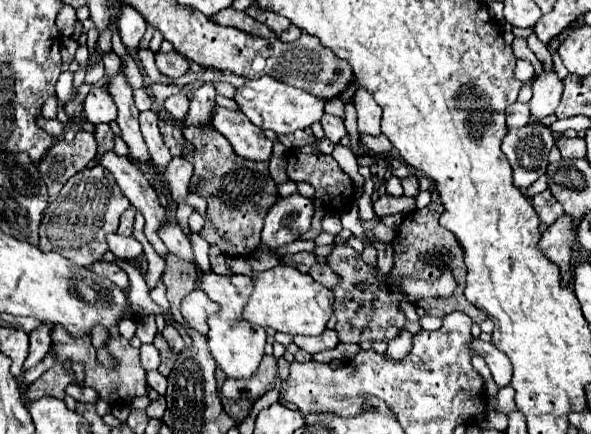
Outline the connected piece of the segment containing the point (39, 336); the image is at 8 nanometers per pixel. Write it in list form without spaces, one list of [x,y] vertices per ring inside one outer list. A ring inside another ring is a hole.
[[[41,323],[35,331],[29,333],[31,349],[29,349],[29,357],[27,357],[25,365],[23,365],[23,371],[37,365],[47,355],[47,351],[51,349],[51,329],[53,329],[51,323]]]

